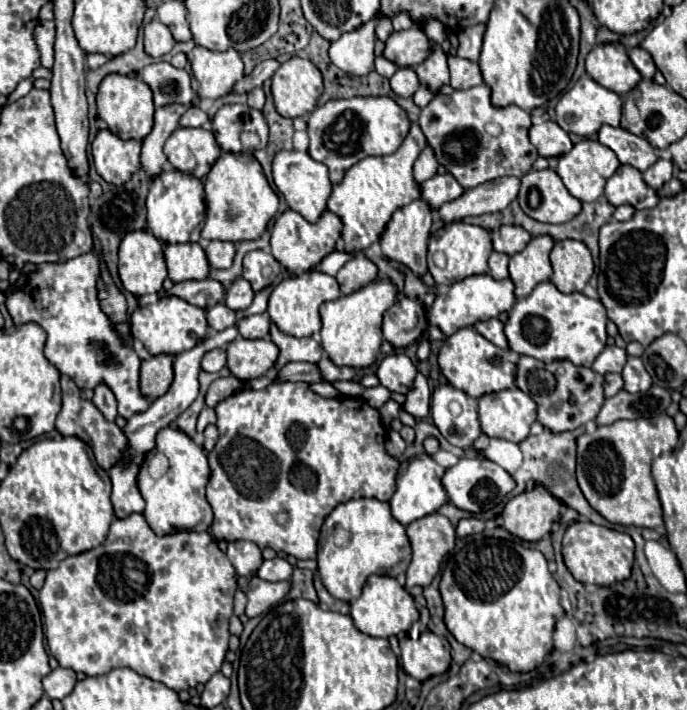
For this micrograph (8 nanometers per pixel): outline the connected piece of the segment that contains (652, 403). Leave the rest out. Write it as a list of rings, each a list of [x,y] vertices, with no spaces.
[[[653,385],[645,393],[627,393],[621,389],[615,397],[605,399],[603,409],[597,415],[597,425],[609,425],[619,419],[639,419],[639,417],[653,417],[665,413],[671,403],[671,395],[667,389]]]

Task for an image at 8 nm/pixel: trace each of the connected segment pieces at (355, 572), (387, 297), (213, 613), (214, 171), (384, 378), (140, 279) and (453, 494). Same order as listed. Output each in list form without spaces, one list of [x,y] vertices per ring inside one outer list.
[[[351,499],[347,503],[337,505],[329,513],[329,517],[325,519],[325,523],[321,527],[321,537],[319,537],[317,563],[319,563],[319,575],[321,575],[327,591],[335,599],[353,601],[353,599],[357,599],[357,595],[361,595],[361,589],[363,589],[369,575],[379,573],[379,575],[397,577],[399,573],[403,573],[409,567],[409,563],[411,563],[411,541],[405,533],[405,527],[391,515],[389,503],[383,503],[377,499]]]
[[[377,277],[371,283],[353,291],[351,295],[343,295],[335,301],[321,305],[321,347],[335,365],[351,365],[361,369],[375,363],[383,341],[383,313],[393,307],[393,303],[397,301],[397,293],[397,285],[391,279]]]
[[[131,513],[123,519],[115,517],[111,523],[111,531],[107,535],[107,541],[103,547],[95,551],[83,551],[79,555],[71,555],[59,563],[57,569],[47,571],[47,579],[43,589],[39,591],[39,603],[43,614],[44,634],[51,655],[59,661],[61,667],[81,671],[85,675],[103,675],[119,667],[133,669],[135,673],[149,677],[153,681],[159,681],[167,685],[173,691],[181,689],[193,689],[199,683],[207,683],[211,675],[215,675],[223,661],[229,647],[229,619],[233,617],[233,595],[237,591],[237,573],[233,565],[229,563],[227,555],[219,549],[217,543],[213,543],[213,537],[207,531],[175,531],[169,535],[157,535],[145,521],[143,513]]]
[[[223,153],[217,159],[205,179],[205,201],[207,219],[201,233],[203,241],[257,239],[267,229],[267,223],[273,219],[279,207],[279,197],[269,187],[259,161],[251,153]]]
[[[403,353],[387,355],[377,367],[377,379],[391,393],[407,393],[417,375],[417,367]]]
[[[131,231],[119,247],[119,277],[123,287],[141,297],[159,293],[167,277],[163,243],[149,231]]]
[[[463,457],[463,459],[459,459],[459,463],[455,467],[449,467],[445,471],[443,487],[453,505],[457,505],[459,509],[471,511],[471,513],[481,513],[481,511],[489,511],[491,507],[499,505],[503,501],[503,497],[515,487],[515,481],[505,469],[501,469],[493,461],[485,461],[485,459],[479,461],[479,459]]]

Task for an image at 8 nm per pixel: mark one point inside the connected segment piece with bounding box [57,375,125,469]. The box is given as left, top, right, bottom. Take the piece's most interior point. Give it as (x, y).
(81, 418)

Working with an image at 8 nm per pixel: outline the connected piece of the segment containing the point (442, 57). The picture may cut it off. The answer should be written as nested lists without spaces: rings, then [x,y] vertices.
[[[431,41],[431,53],[429,57],[419,63],[415,67],[419,81],[429,85],[433,91],[437,91],[441,85],[449,83],[449,67],[447,67],[447,53],[441,49],[441,45],[437,45],[435,41]]]

